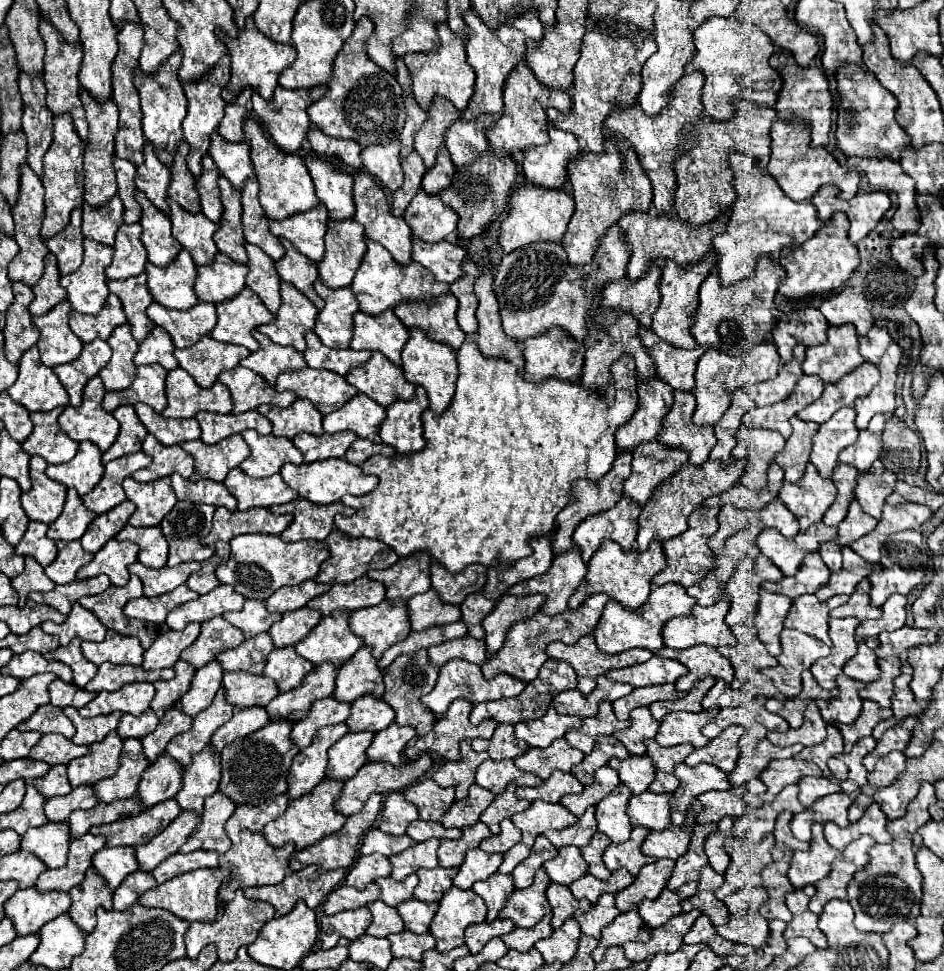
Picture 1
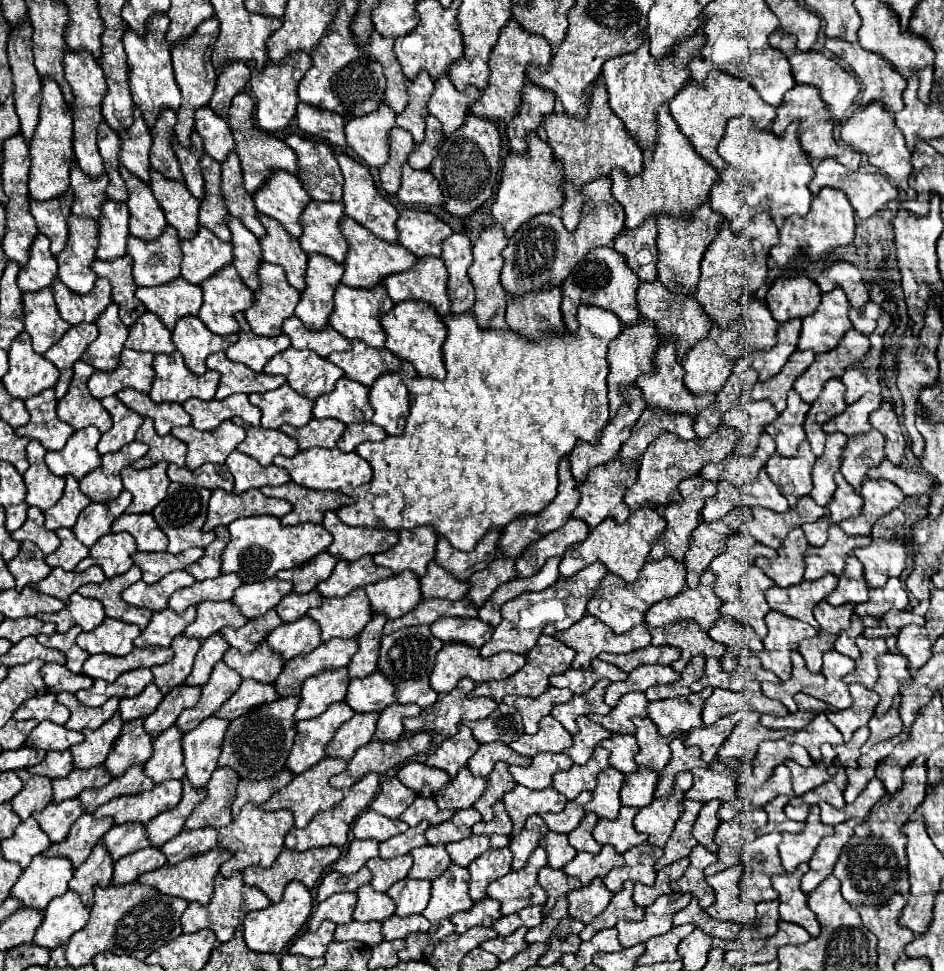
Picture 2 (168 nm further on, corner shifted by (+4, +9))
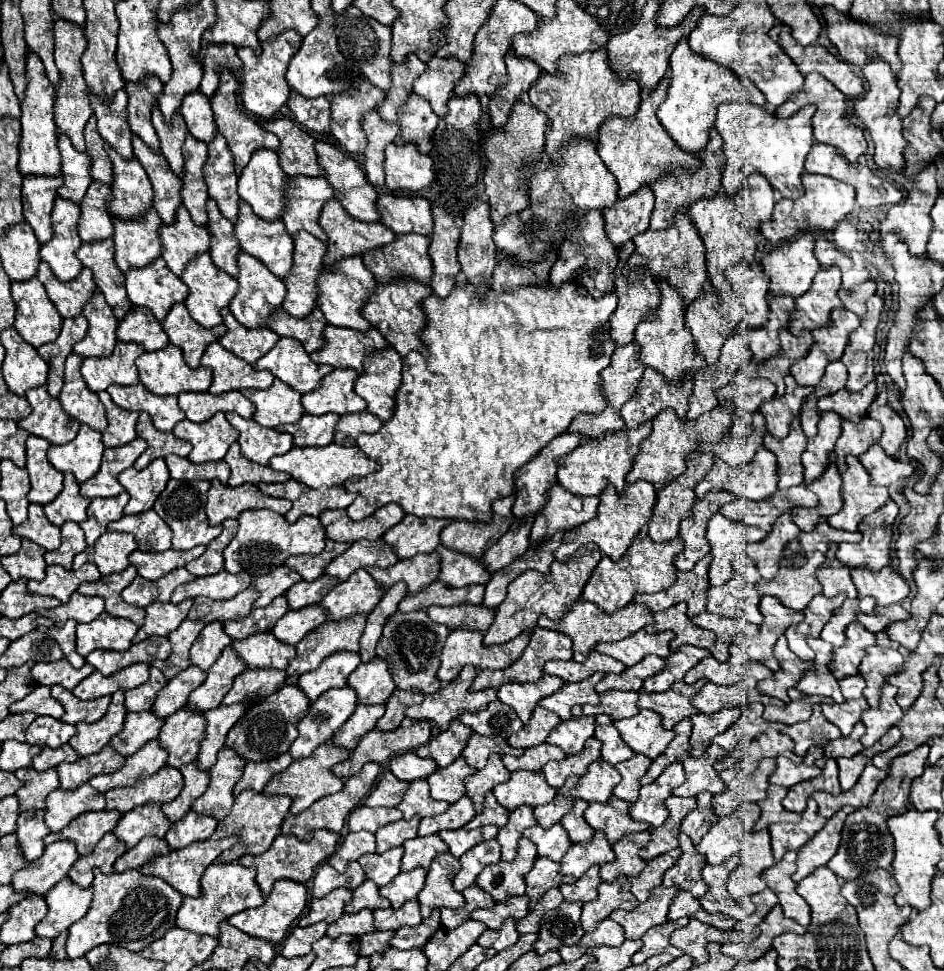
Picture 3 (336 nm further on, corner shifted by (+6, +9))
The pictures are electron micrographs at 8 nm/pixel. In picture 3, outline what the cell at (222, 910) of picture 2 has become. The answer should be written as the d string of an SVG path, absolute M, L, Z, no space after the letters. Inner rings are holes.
M213 863L205 869L205 875L201 879L201 897L197 899L183 899L183 905L177 911L177 927L201 933L201 935L211 935L219 937L219 923L229 919L231 915L259 907L263 905L263 895L259 885L255 883L255 869L247 869L239 863Z

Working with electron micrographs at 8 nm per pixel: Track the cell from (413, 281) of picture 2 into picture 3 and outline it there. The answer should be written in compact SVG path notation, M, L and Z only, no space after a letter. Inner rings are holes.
M397 235L391 245L365 253L363 261L379 283L391 283L395 279L413 279L421 285L431 285L433 265L429 259L427 237Z

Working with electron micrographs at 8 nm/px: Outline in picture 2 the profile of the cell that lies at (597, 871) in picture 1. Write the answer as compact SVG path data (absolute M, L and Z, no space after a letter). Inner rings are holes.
M585 813L579 827L573 829L567 837L569 837L569 843L577 849L577 851L589 851L589 853L599 853L601 845L593 839L591 831L595 827L595 821L597 821L597 815L595 813Z

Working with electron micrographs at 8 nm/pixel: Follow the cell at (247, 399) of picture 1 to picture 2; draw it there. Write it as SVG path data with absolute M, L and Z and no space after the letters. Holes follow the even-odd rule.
M215 353L207 357L207 369L221 373L221 381L215 393L215 399L225 399L235 393L255 393L255 391L273 391L285 383L283 375L265 375L255 373L243 363L227 359L225 353Z

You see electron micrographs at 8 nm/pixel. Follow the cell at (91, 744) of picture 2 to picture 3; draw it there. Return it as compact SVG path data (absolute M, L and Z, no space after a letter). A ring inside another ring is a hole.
M115 691L109 711L105 713L105 717L101 717L101 721L97 723L79 723L77 727L77 735L69 739L69 745L77 751L79 757L87 757L87 755L95 755L99 753L111 737L115 737L117 731L123 729L123 721L125 721L125 707L123 707L123 691Z

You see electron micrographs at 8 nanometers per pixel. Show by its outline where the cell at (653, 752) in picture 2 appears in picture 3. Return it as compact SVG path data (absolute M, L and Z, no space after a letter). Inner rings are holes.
M639 711L635 717L613 721L623 741L645 757L659 757L669 741L673 739L673 731L665 731L661 725L661 717L655 711Z

